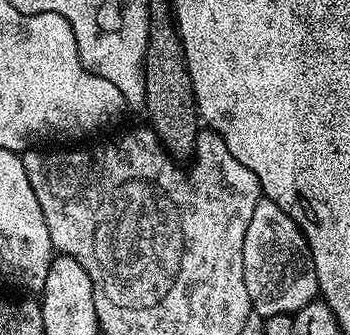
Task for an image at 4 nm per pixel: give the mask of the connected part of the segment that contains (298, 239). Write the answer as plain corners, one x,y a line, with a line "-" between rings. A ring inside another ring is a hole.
261,197
244,238
244,284
251,311
265,318
293,314
319,295
316,266
302,231
276,202

